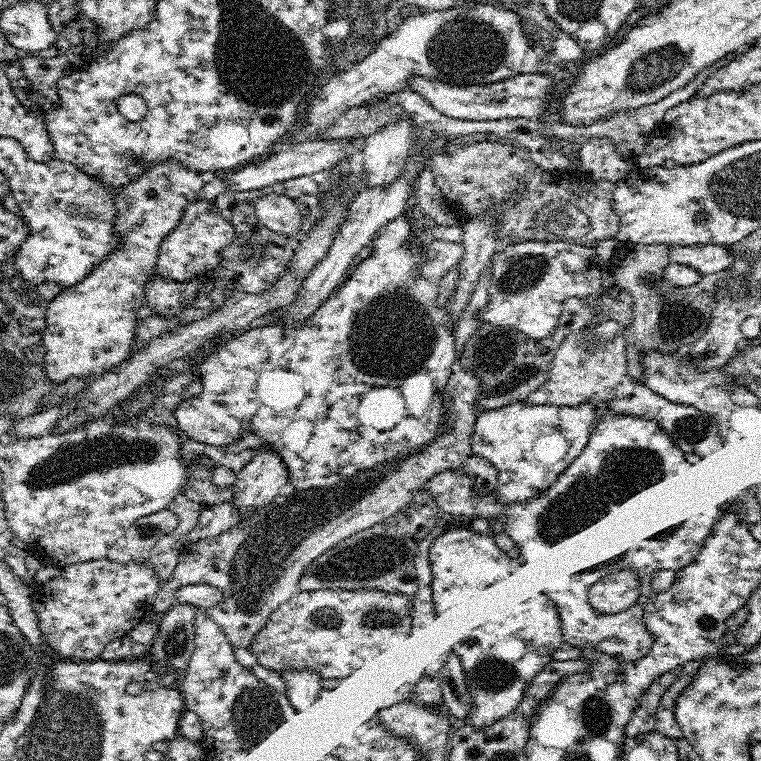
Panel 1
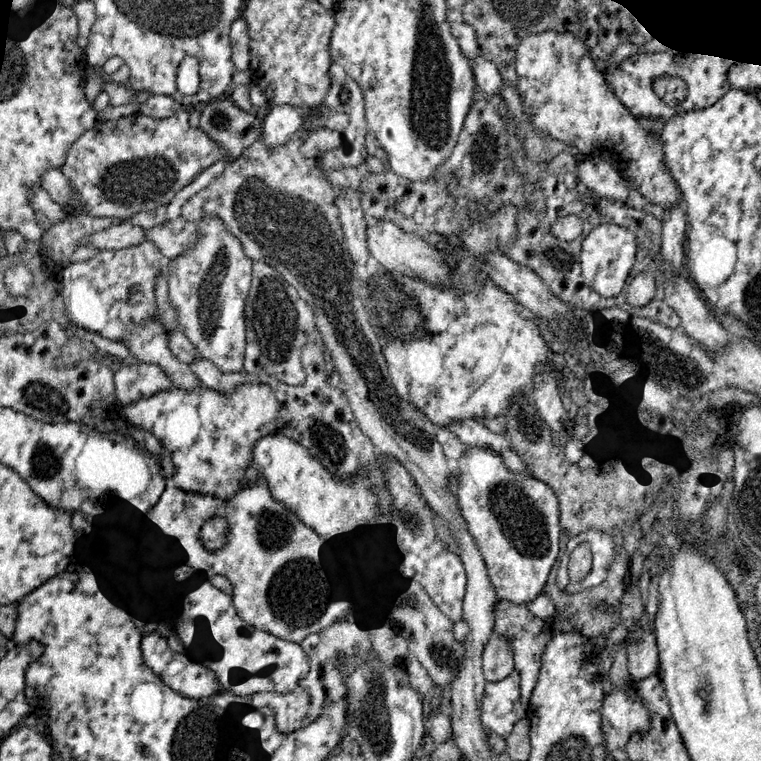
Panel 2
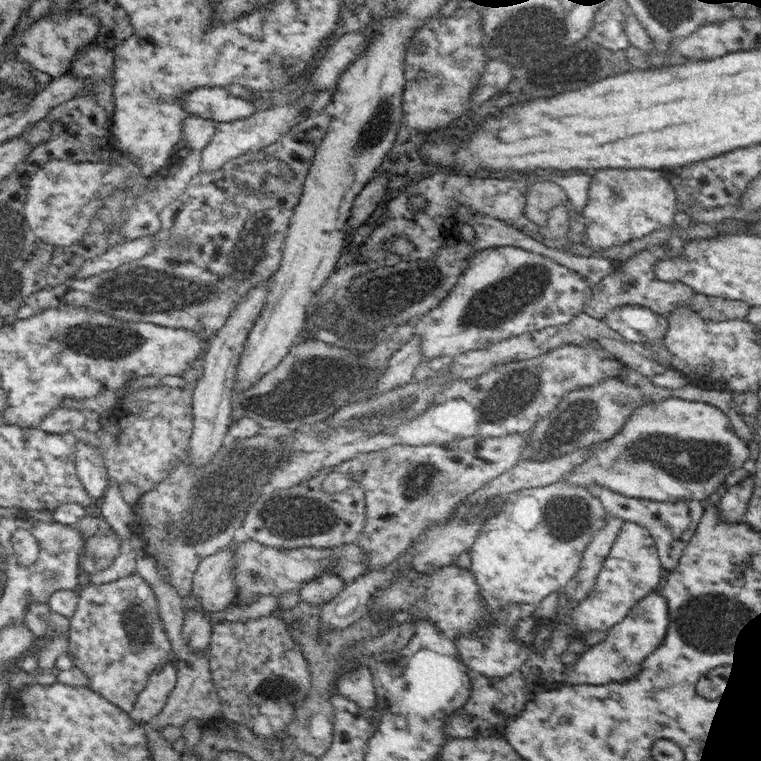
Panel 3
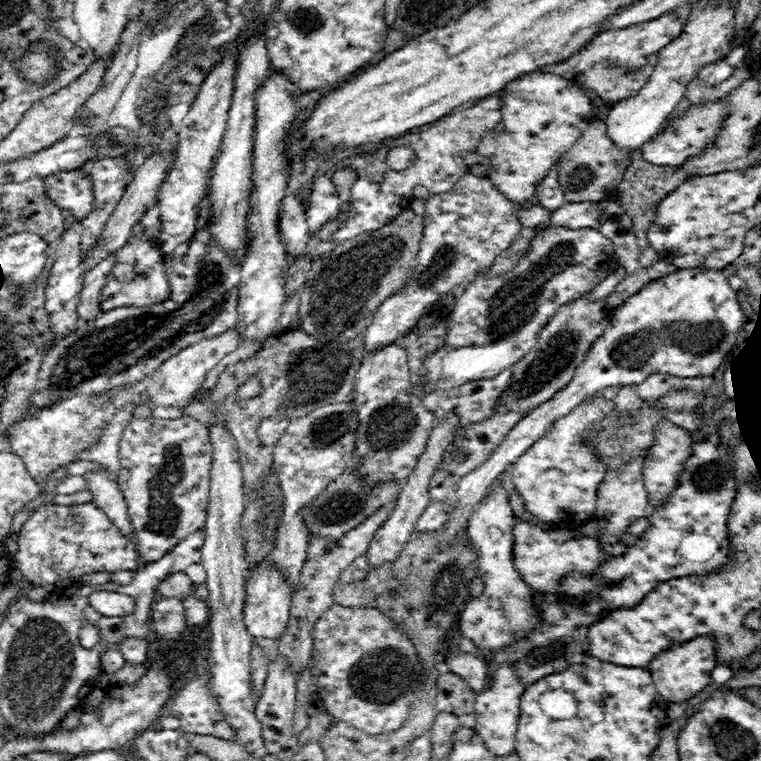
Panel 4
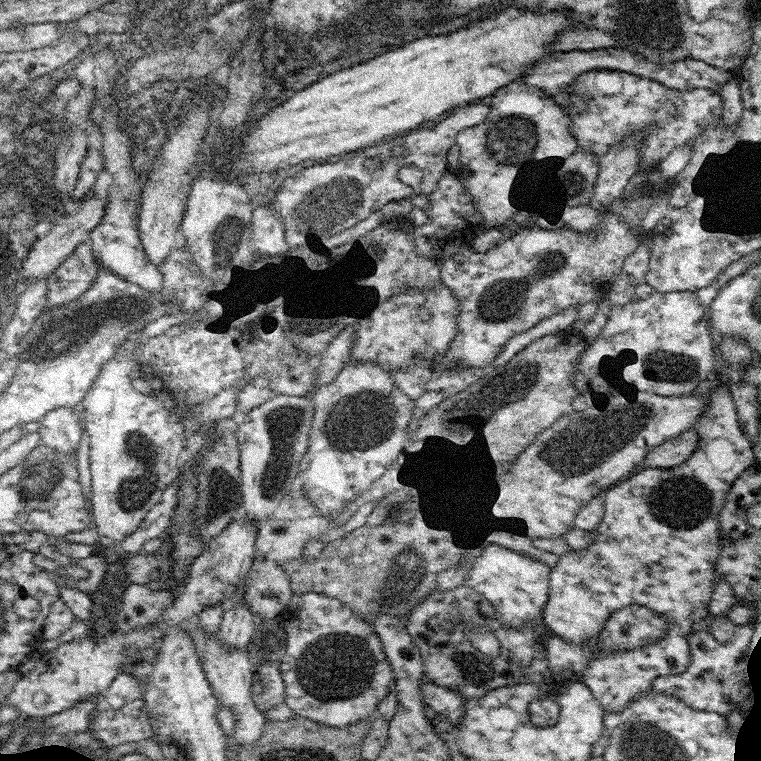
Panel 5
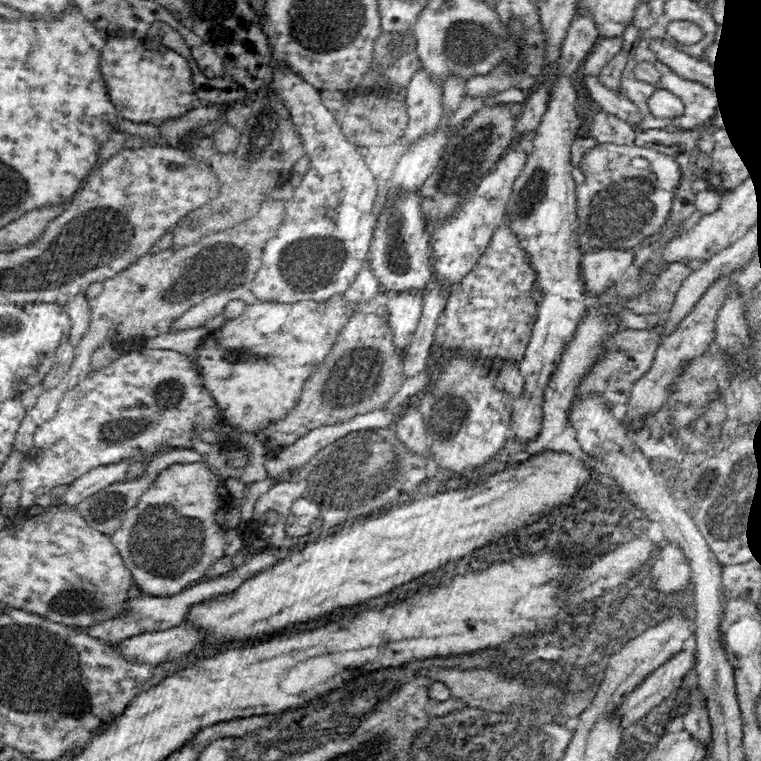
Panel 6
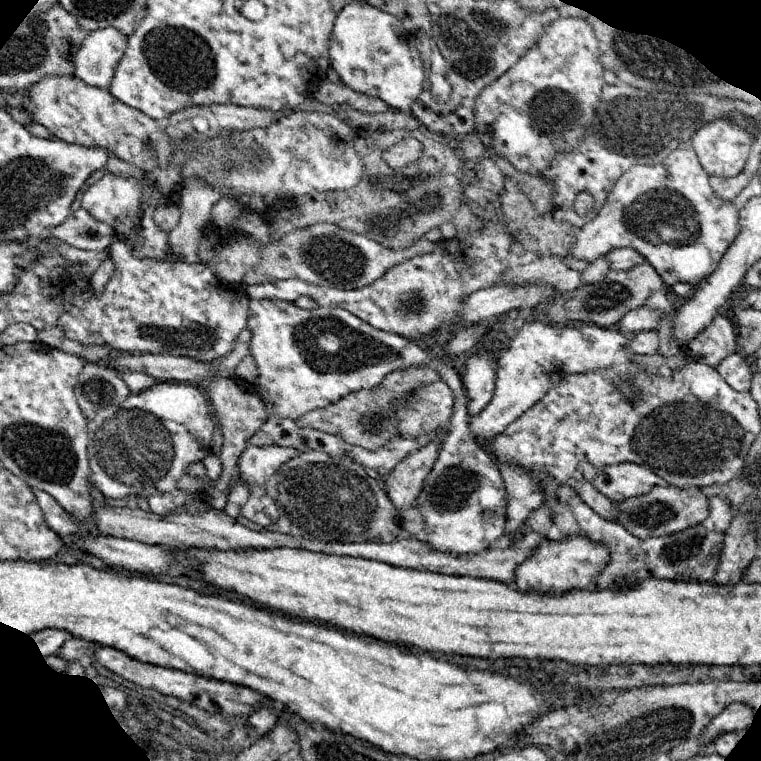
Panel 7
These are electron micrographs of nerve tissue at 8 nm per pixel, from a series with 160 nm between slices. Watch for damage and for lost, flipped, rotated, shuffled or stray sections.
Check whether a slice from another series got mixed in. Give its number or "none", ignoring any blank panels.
none

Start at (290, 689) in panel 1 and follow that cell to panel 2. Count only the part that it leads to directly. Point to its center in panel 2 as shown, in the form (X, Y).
(172, 239)

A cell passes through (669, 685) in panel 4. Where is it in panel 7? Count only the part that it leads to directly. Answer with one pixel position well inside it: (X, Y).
(262, 40)

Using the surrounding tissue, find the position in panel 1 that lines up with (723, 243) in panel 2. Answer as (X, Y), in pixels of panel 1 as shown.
(210, 134)

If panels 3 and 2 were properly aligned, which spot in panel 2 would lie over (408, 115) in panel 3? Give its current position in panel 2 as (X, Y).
(682, 398)

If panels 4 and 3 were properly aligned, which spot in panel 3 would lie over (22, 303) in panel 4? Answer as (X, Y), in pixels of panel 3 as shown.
(63, 225)

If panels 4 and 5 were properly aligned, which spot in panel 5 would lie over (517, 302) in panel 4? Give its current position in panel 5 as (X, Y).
(495, 309)

